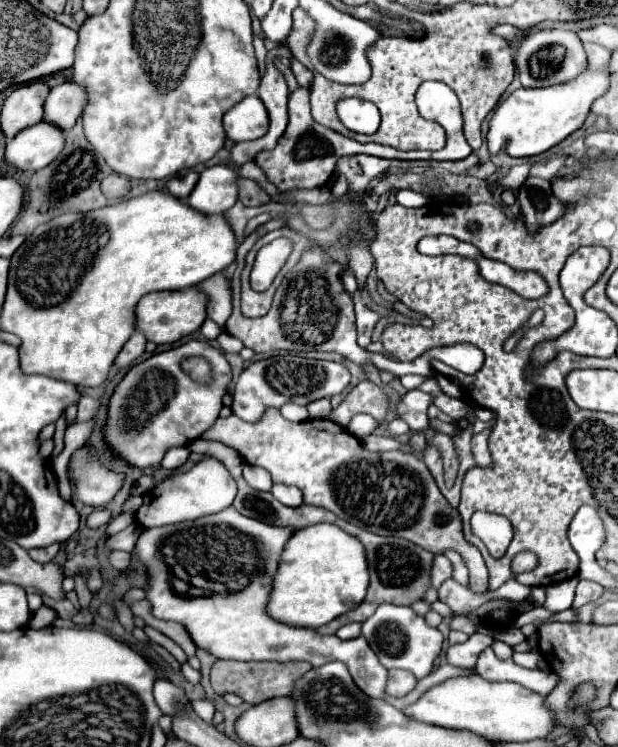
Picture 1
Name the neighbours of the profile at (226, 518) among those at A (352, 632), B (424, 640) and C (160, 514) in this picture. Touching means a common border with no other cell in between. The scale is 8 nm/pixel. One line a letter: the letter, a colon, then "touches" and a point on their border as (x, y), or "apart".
A: touches (345, 640)
B: touches (374, 652)
C: touches (187, 520)

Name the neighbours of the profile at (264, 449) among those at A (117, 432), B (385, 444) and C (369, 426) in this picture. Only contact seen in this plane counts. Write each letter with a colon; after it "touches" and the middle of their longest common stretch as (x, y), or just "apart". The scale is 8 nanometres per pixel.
A: touches (210, 427)
B: touches (378, 452)
C: touches (353, 434)

